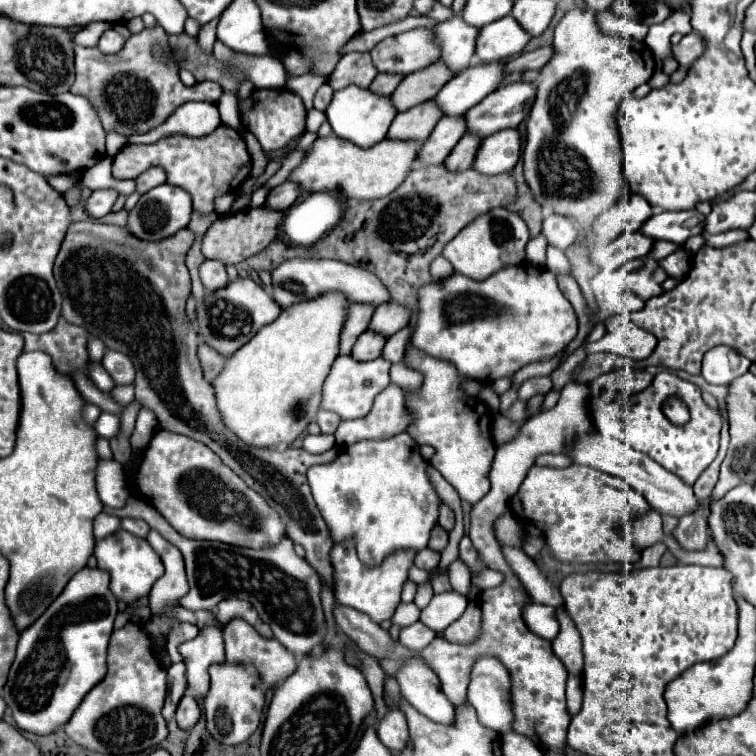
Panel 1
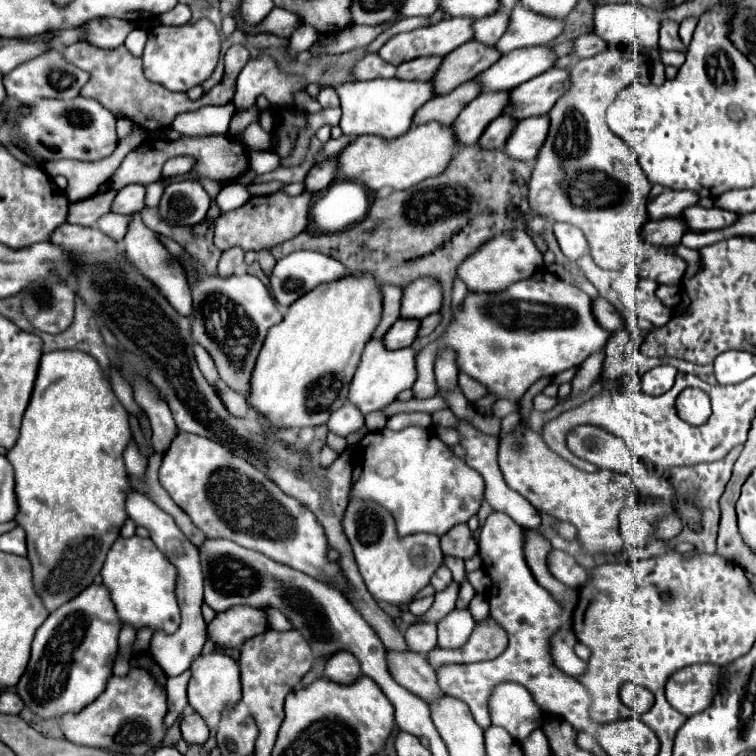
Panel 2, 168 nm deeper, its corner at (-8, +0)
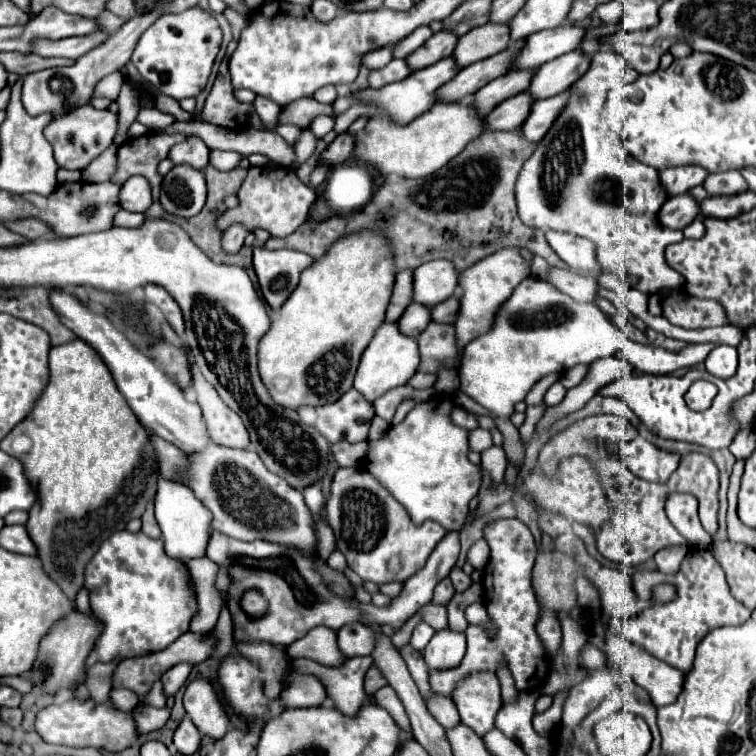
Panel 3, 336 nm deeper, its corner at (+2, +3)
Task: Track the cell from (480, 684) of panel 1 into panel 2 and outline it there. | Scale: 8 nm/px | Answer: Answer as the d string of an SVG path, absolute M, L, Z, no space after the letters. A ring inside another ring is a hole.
M502 683L490 695L492 725L504 727L516 741L526 739L542 723L542 711L518 683Z

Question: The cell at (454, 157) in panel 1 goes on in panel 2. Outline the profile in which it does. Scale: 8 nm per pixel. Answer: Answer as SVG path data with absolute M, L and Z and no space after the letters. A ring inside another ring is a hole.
M500 115L486 127L486 131L480 137L480 145L490 149L502 149L514 127L516 127L516 119L508 119L508 115Z

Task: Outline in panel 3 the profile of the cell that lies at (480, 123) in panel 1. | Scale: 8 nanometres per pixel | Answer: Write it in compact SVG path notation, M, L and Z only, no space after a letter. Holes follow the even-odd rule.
M570 52L542 64L534 72L528 86L532 100L544 100L566 92L574 84L574 80L578 80L586 72L588 62L588 56L580 52Z

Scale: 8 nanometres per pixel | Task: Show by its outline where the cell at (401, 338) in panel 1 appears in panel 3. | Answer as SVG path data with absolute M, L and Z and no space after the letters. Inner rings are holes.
M450 296L442 304L436 304L430 308L430 318L432 322L444 322L444 324L454 324L458 314L458 298Z

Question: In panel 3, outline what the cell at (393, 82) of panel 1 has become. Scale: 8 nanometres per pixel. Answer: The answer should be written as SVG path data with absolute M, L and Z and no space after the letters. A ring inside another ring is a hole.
M436 32L430 40L426 40L416 52L408 54L404 60L412 70L422 70L428 68L444 58L448 58L454 50L454 44L458 42L458 38L450 32Z

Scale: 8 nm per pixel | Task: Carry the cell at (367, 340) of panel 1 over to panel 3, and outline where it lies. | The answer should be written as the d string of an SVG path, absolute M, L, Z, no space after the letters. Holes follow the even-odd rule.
M410 304L398 320L400 332L412 338L418 338L428 324L430 324L430 308L422 308L420 304Z

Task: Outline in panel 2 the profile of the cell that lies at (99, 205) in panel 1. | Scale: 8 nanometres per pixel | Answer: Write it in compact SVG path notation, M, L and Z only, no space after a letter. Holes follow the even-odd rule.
M128 185L128 187L118 191L118 195L112 203L112 211L122 213L122 215L140 213L146 207L144 197L146 197L146 187L144 185Z

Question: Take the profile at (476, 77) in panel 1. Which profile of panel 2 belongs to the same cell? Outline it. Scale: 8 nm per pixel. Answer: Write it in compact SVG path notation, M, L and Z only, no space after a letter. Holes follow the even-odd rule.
M536 45L528 49L516 49L502 55L490 69L480 73L476 79L484 91L510 91L520 83L548 71L556 63L556 53L548 45Z

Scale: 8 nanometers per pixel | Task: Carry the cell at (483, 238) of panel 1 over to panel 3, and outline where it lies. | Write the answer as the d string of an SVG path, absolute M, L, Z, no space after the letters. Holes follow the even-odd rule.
M512 246L502 248L482 260L478 260L476 264L472 264L470 268L466 268L458 274L458 286L462 290L462 298L460 298L460 310L458 310L454 328L456 328L456 346L458 346L460 354L472 338L480 336L482 332L486 332L486 328L490 328L490 320L494 318L498 304L502 304L502 300L506 300L506 296L510 296L510 292L526 276L530 276L530 266L520 256L518 248L512 248Z

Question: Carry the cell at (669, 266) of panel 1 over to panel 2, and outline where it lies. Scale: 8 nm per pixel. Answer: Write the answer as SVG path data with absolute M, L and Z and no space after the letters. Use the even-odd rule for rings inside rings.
M608 47L592 59L580 59L572 65L570 81L572 85L566 95L562 95L548 113L550 131L528 181L528 203L532 211L552 221L580 227L598 267L620 269L624 267L622 251L642 247L646 261L636 257L638 277L652 279L658 285L680 285L686 273L686 261L680 259L672 247L646 245L642 239L642 225L648 221L646 201L652 185L644 171L640 171L634 151L614 135L606 123L606 109L620 89L634 81L650 83L648 57L632 49Z

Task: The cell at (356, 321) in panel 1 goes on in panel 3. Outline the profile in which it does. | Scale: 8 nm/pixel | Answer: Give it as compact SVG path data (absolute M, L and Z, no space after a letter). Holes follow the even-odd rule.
M402 270L396 274L390 304L386 310L386 322L396 322L406 310L406 306L410 304L410 276L412 276L412 270Z

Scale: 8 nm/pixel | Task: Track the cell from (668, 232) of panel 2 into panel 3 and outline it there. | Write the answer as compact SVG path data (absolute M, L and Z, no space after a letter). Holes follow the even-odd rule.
M682 194L680 198L668 198L658 212L658 222L664 228L682 230L682 226L690 224L698 216L698 202L690 194Z

